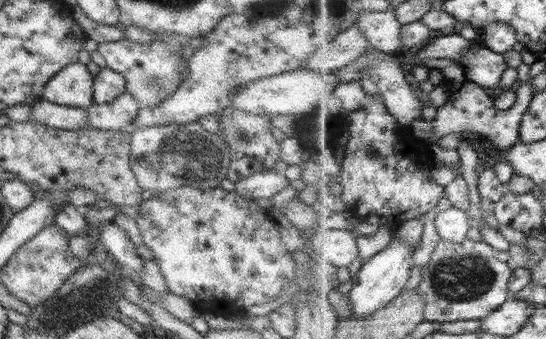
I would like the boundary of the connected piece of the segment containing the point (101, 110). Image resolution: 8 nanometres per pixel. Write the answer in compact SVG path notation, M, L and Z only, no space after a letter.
M125 91L110 103L90 104L88 124L85 128L131 131L132 121L138 116L139 106L136 98Z

